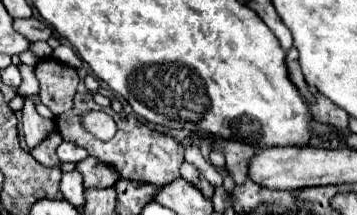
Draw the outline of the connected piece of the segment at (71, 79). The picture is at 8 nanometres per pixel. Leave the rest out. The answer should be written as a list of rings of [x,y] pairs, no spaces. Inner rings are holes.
[[[45,58],[35,66],[35,76],[41,84],[39,98],[55,116],[73,108],[73,96],[79,82],[75,68],[61,66],[61,62],[55,58]],[[43,82],[47,84],[43,86]]]

